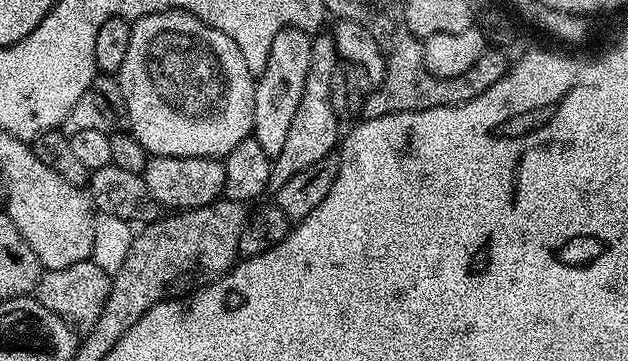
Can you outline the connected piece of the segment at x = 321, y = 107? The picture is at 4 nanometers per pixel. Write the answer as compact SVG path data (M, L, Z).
M318 34L313 39L311 61L307 73L307 85L303 89L303 101L299 101L299 109L295 109L295 117L291 121L291 130L287 132L287 143L273 159L273 168L269 178L270 192L276 193L286 181L291 181L295 173L307 169L307 165L315 165L315 161L323 161L323 157L334 154L339 143L337 123L339 117L335 109L331 109L331 73L339 70L339 56L330 36Z

